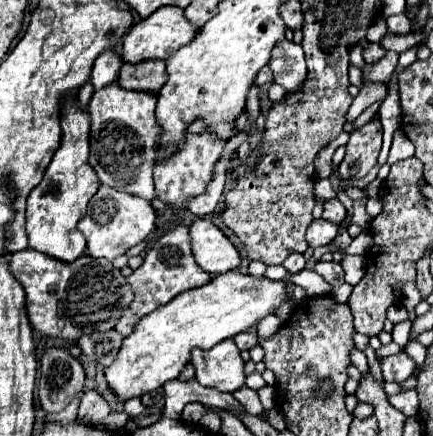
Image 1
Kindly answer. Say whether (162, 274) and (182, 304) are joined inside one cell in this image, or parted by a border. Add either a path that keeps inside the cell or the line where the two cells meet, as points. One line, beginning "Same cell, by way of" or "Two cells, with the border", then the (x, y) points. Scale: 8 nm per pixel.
Two cells, with the border (133, 329), (145, 315), (149, 315), (149, 313), (152, 313), (161, 305), (170, 303), (177, 295), (189, 289), (206, 285), (212, 276)

